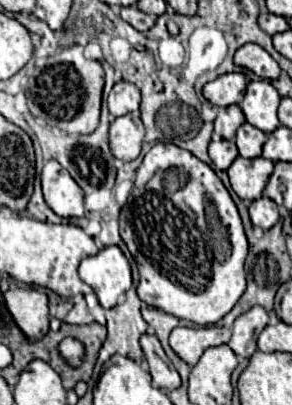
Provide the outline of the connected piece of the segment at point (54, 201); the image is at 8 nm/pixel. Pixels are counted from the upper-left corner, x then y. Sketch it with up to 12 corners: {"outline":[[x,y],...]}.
{"outline":[[57,160],[41,172],[47,206],[61,218],[85,216],[83,190]]}

